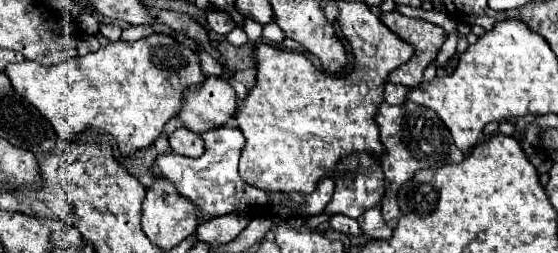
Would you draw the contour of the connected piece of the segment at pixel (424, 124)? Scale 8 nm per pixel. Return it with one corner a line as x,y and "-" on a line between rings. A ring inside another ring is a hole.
405,101
399,107
383,103
379,107
375,121
381,131
381,143
387,149
385,155
381,157
381,167
387,181
387,191
381,201
381,213
389,225
395,225
397,219
401,217
401,209
397,205
397,193
401,185
409,181
409,177
413,177
417,169
439,169
441,165
447,165
447,163
449,165
461,163
465,155
461,149
457,149
457,145
453,145
453,137
449,129
439,121
437,113
427,107
415,105
413,101

